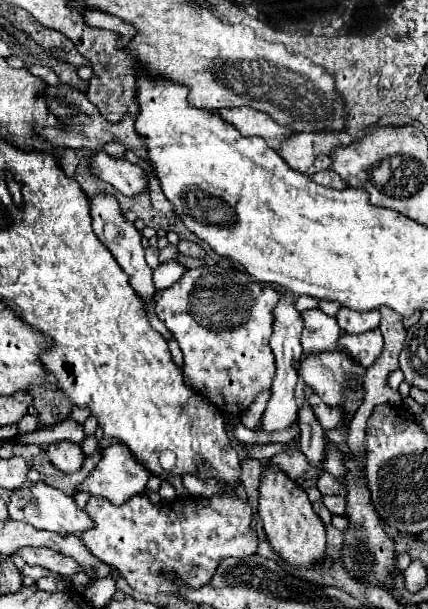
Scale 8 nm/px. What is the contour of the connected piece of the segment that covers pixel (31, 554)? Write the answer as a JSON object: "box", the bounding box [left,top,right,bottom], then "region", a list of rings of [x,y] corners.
{"box":[20,547,88,577],"region":[[[40,547],[40,549],[20,549],[20,557],[28,563],[28,565],[38,565],[44,567],[48,571],[54,571],[62,577],[74,577],[76,573],[88,573],[86,567],[78,565],[76,559],[62,555],[54,549],[48,547]]]}

